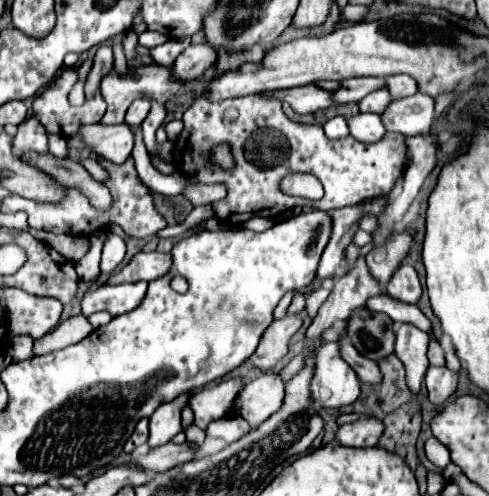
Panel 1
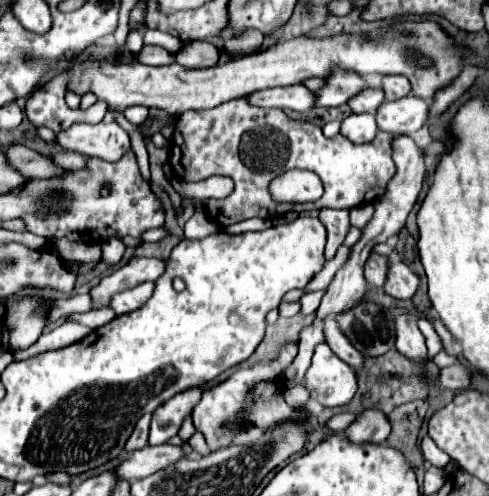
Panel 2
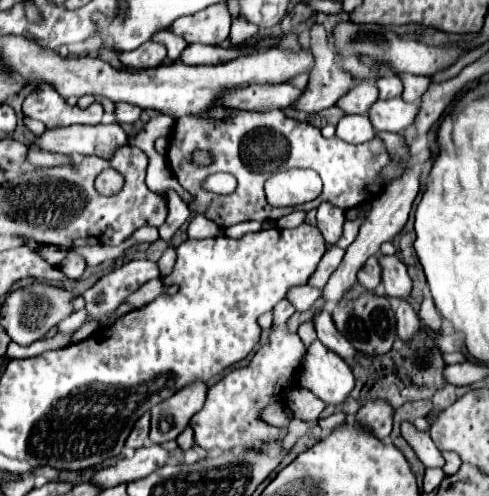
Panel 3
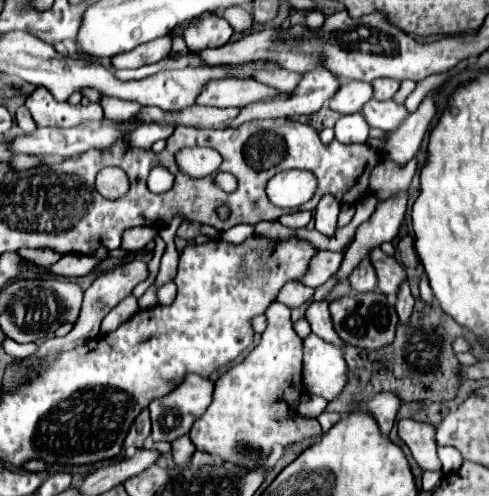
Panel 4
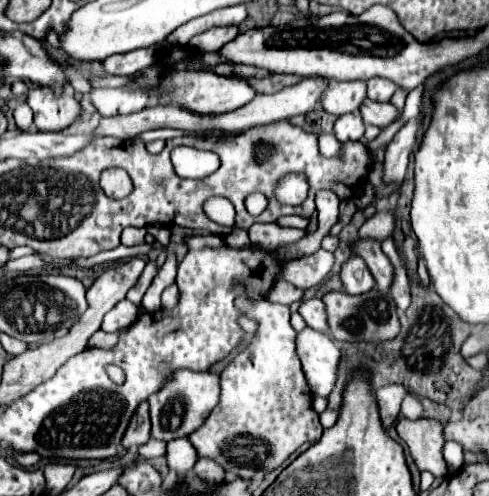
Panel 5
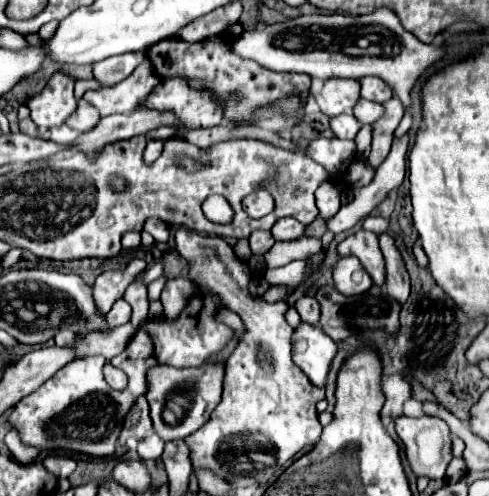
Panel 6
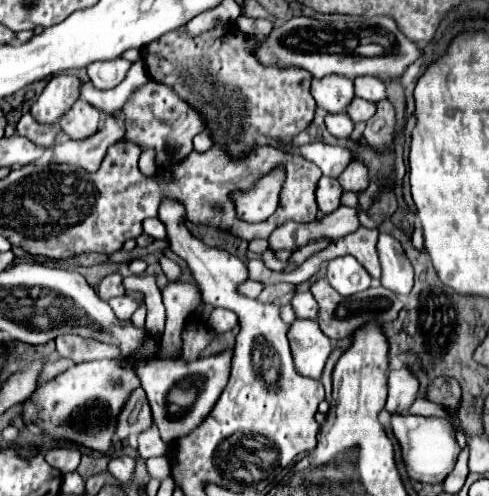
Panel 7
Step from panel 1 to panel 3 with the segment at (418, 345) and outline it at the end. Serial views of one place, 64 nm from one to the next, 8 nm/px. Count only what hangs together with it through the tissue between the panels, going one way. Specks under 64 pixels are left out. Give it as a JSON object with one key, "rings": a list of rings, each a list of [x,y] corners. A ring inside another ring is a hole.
{"rings":[[[406,298],[400,300],[400,306],[396,310],[396,320],[398,320],[398,336],[402,340],[410,340],[418,332],[416,310],[412,308],[412,304]]]}

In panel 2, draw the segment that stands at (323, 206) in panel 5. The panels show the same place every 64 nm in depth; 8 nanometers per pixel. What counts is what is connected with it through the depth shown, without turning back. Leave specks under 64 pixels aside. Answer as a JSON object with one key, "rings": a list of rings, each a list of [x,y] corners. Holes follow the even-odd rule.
{"rings":[[[322,208],[318,214],[320,222],[324,224],[326,232],[328,232],[328,242],[326,242],[326,258],[330,260],[338,246],[344,242],[344,236],[350,228],[348,222],[348,210],[332,210],[332,208]]]}

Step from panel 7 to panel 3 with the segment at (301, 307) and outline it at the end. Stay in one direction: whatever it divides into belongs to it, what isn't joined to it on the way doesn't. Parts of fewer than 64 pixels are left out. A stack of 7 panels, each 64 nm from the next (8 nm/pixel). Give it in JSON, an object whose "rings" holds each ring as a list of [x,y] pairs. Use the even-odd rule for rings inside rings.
{"rings":[[[326,308],[318,310],[312,318],[314,322],[314,328],[316,328],[316,336],[320,338],[320,342],[334,350],[336,354],[340,354],[342,358],[352,358],[356,354],[356,350],[352,348],[352,344],[348,344],[348,340],[344,340],[344,336],[340,336],[340,332],[336,330],[334,322],[332,322],[332,316]]]}

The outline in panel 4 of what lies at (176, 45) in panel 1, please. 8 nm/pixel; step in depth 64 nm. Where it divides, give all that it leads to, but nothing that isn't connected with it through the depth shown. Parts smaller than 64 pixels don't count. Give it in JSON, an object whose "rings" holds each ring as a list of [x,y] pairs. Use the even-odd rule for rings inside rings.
{"rings":[[[164,36],[160,40],[152,40],[152,44],[140,44],[140,48],[134,48],[132,52],[112,56],[112,66],[116,70],[124,70],[124,68],[140,68],[144,64],[154,64],[166,58],[170,54],[170,48],[172,48],[172,38]]]}

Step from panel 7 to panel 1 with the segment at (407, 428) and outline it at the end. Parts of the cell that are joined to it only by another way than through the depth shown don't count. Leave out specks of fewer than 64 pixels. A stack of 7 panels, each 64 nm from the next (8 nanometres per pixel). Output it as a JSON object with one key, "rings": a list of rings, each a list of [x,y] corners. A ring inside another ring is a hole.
{"rings":[[[428,438],[424,448],[426,448],[428,460],[440,469],[443,470],[451,462],[449,450],[446,450],[436,438]]]}

